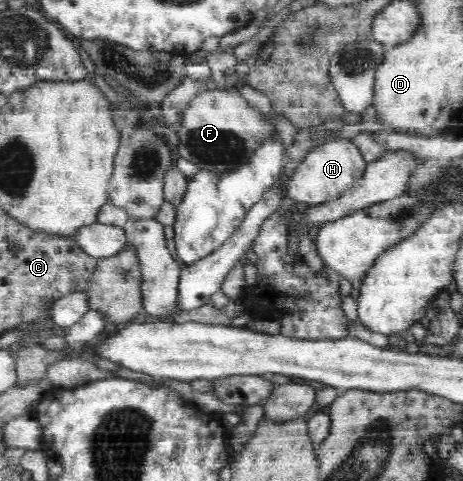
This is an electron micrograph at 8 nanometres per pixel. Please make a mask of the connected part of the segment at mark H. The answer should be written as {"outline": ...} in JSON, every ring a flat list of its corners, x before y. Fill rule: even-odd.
{"outline":[[328,138,326,142,312,149,295,168,287,182,286,196,309,206,340,199,366,170,365,156,350,139]]}

